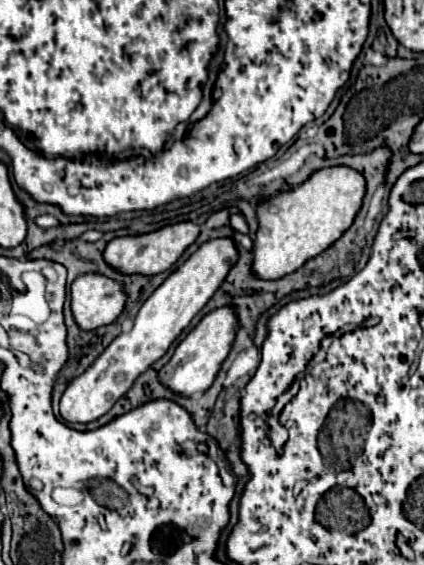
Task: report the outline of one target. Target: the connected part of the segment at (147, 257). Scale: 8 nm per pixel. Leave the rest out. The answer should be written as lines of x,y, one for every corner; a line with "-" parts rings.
181,221
173,225
165,225
157,231
143,233
143,235
125,235
125,237
115,237
113,241
107,243
107,249
103,253
105,261
119,269
121,273
143,273
143,275
155,275
165,269
169,269
181,253
197,239
199,235
199,225
193,221

